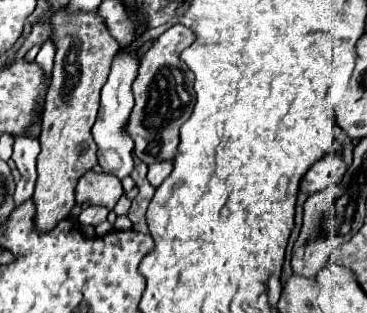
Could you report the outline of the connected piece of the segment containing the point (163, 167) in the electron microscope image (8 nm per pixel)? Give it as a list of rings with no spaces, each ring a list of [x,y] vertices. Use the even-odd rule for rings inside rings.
[[[159,161],[159,163],[151,163],[149,165],[149,173],[147,173],[147,179],[153,187],[159,187],[159,183],[173,171],[171,169],[173,163],[171,161]]]

